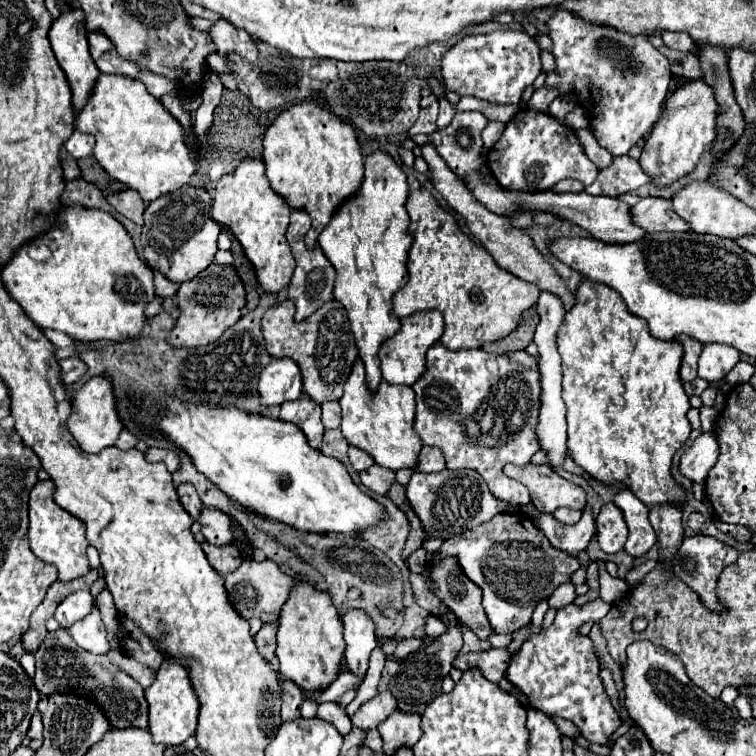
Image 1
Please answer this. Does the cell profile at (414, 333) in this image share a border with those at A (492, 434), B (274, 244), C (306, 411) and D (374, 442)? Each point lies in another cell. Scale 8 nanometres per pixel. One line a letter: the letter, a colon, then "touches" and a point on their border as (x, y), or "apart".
A: touches (424, 363)
B: apart
C: apart
D: touches (396, 383)

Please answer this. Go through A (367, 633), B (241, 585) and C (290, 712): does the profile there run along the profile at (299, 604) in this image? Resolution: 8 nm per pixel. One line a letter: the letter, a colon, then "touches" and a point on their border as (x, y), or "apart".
A: touches (342, 638)
B: touches (286, 599)
C: touches (289, 679)

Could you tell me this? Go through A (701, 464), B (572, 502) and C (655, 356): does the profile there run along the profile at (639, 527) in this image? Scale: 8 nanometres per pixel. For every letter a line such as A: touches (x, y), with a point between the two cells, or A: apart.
A: apart
B: apart
C: touches (636, 495)

